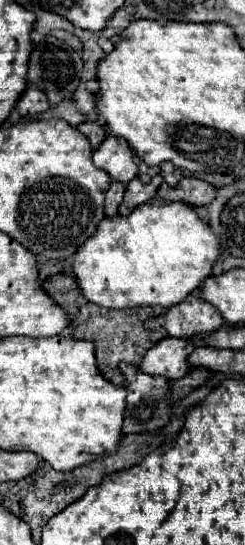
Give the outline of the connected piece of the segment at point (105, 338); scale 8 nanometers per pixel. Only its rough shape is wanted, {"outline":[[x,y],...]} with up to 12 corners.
{"outline":[[72,275],[46,293],[72,317],[74,339],[90,339],[102,375],[124,383],[136,363],[168,333],[146,329],[154,313],[88,303]]}

